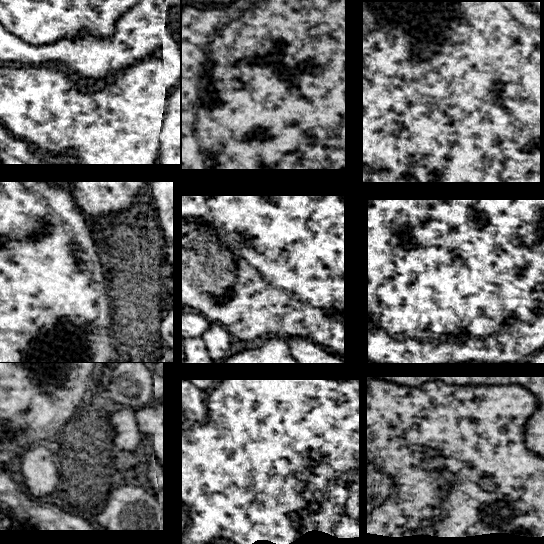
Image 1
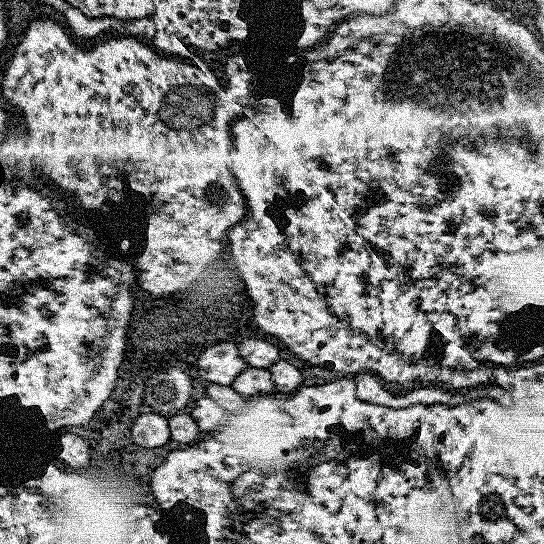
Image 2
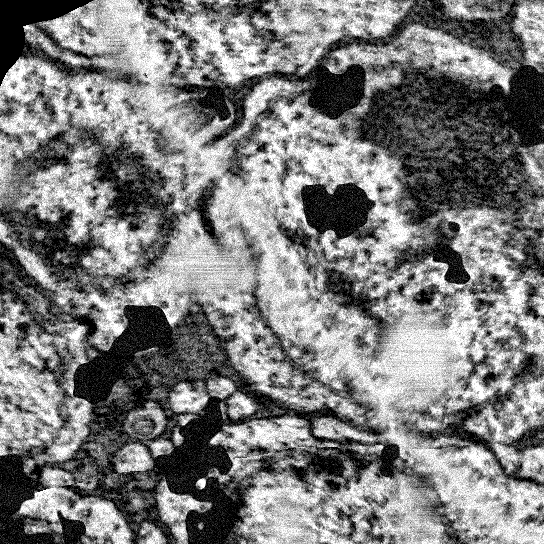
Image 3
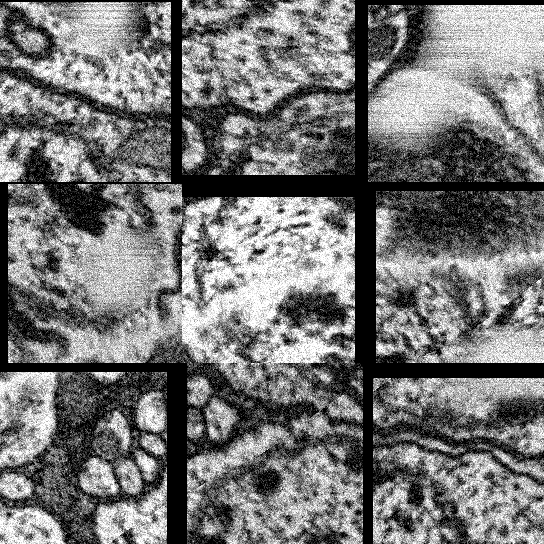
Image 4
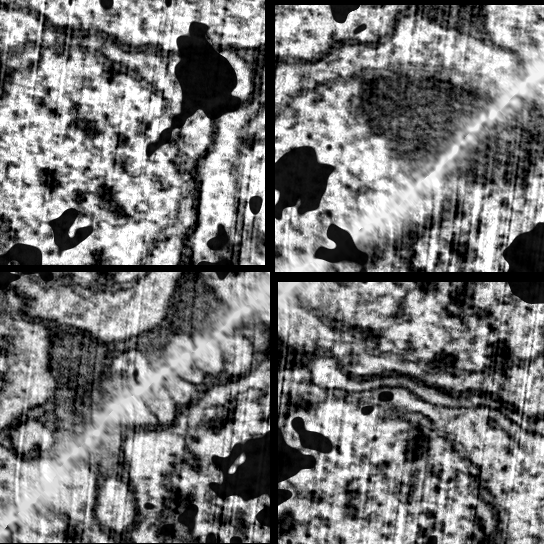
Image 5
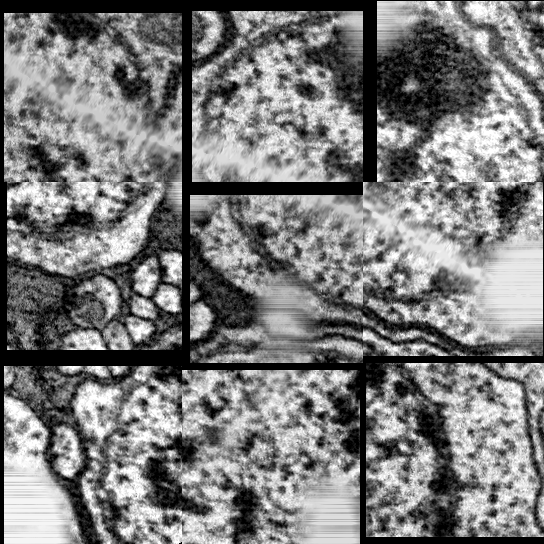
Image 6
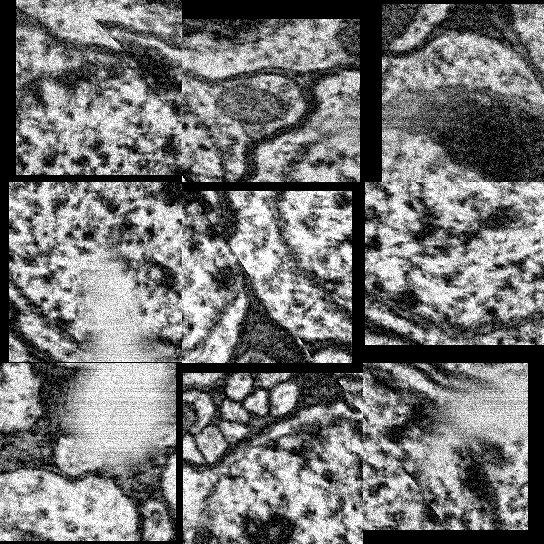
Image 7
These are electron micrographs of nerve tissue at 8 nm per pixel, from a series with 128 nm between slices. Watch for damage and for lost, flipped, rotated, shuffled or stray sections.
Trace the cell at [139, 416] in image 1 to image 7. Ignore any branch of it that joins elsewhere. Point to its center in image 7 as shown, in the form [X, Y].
[211, 444]

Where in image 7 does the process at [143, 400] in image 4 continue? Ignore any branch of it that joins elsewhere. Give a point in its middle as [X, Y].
[239, 383]

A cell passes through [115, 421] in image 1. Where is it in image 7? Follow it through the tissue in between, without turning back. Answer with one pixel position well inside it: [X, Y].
[167, 436]

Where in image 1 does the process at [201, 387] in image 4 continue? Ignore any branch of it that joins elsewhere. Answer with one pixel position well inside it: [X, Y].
[187, 326]

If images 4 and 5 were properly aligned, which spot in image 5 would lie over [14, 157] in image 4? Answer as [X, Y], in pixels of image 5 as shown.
[52, 104]

